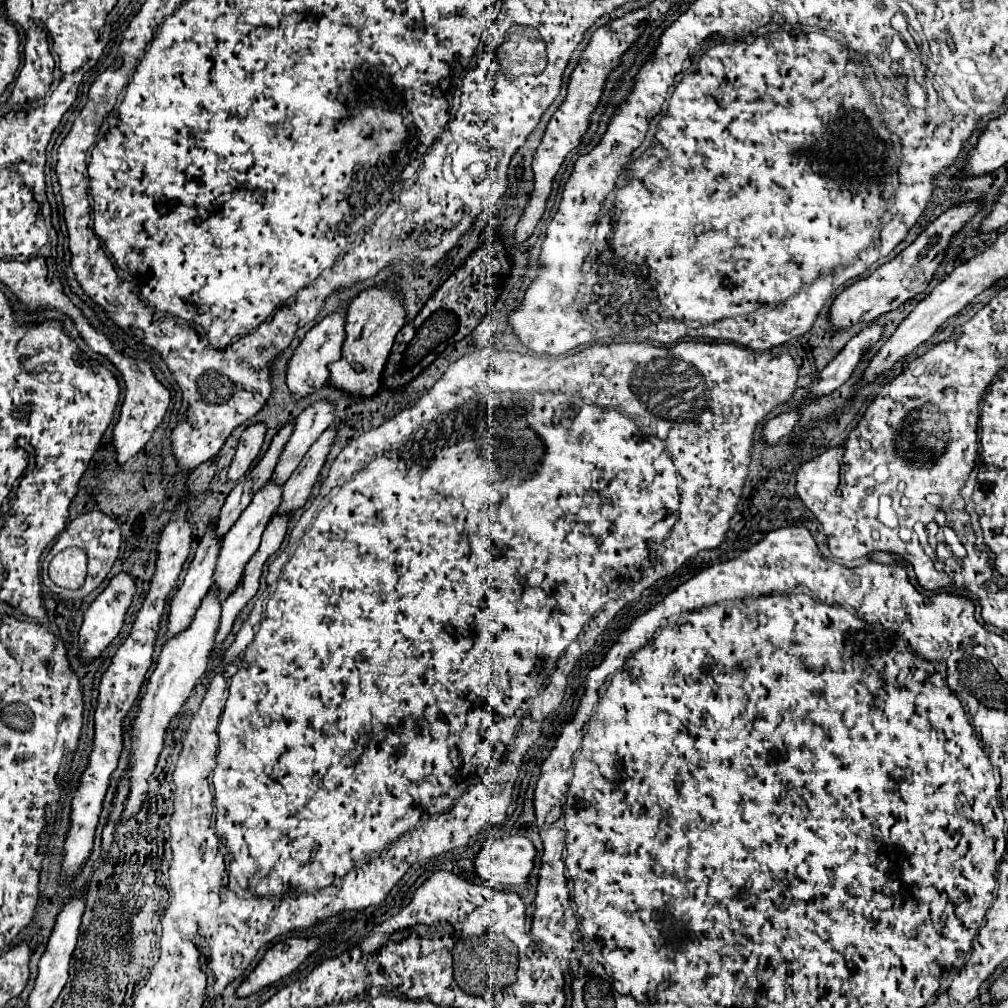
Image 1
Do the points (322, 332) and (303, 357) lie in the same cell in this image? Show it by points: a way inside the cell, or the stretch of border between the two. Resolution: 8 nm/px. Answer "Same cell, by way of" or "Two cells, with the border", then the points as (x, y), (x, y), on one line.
Same cell, by way of (313, 346)

